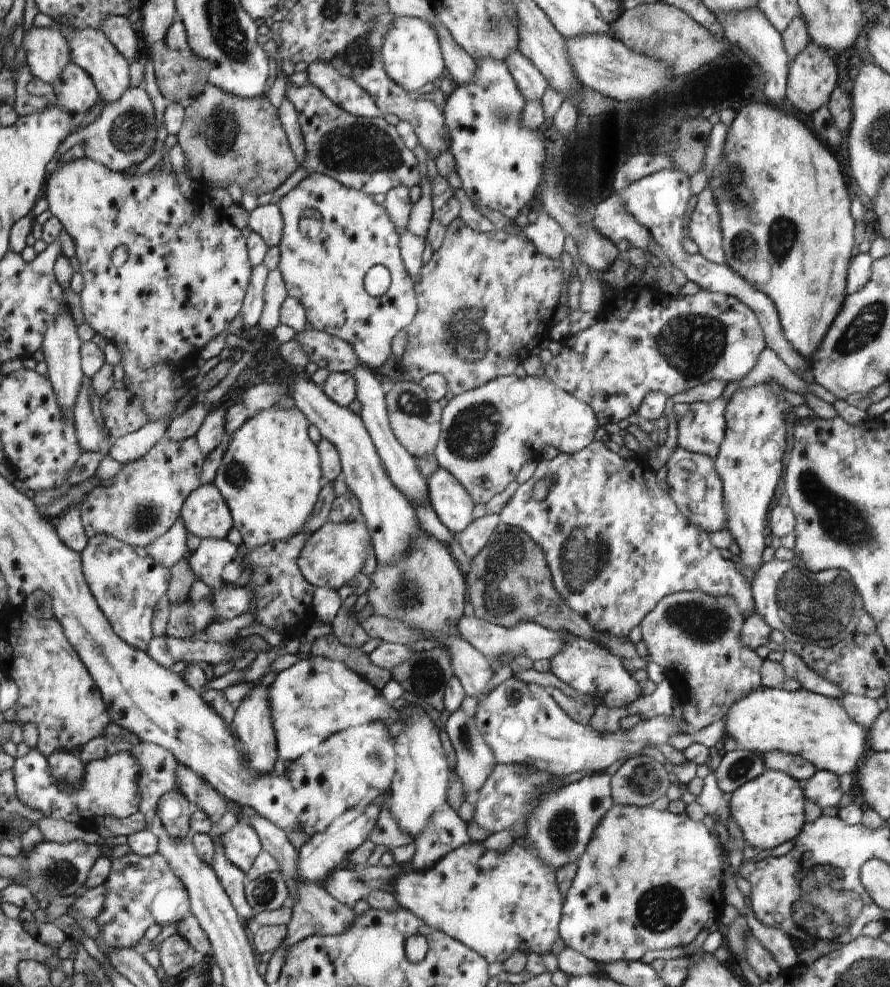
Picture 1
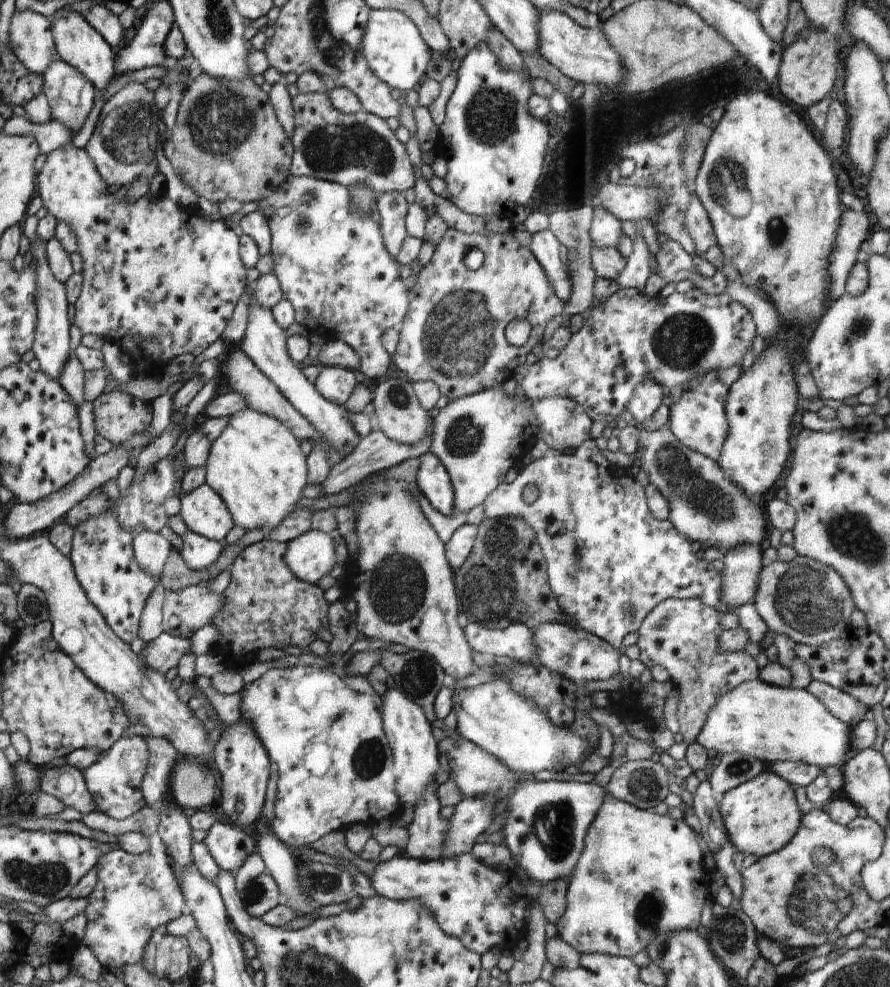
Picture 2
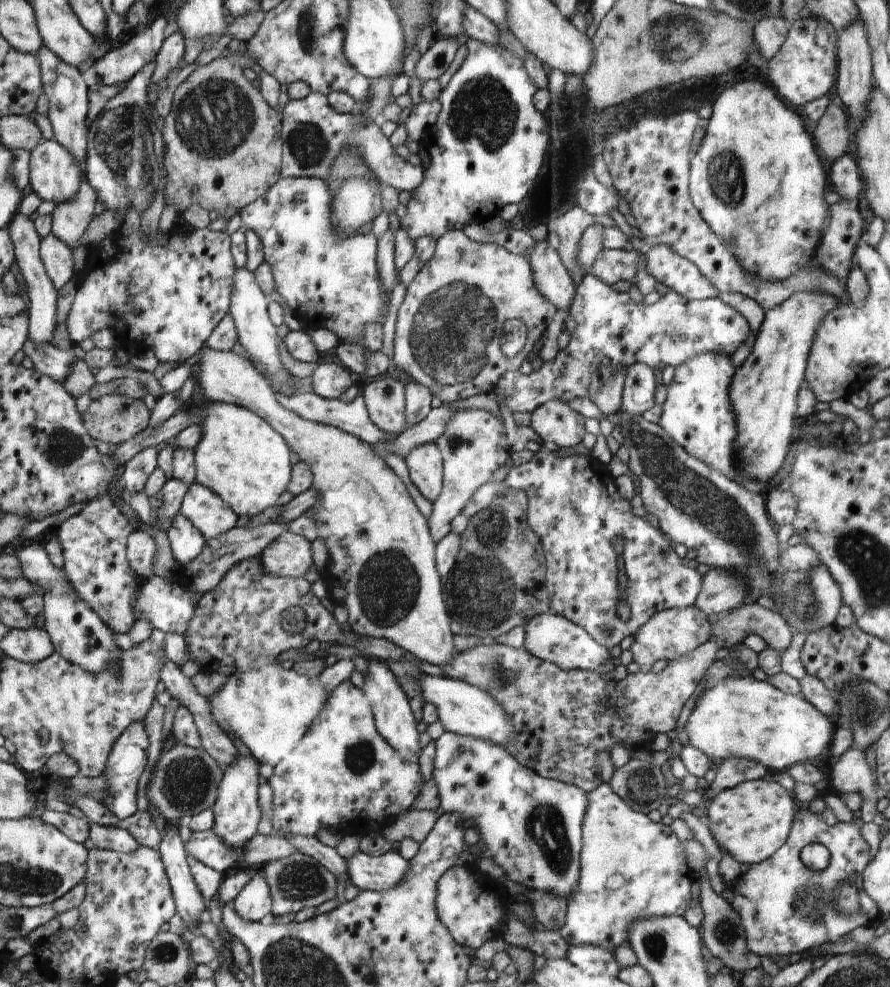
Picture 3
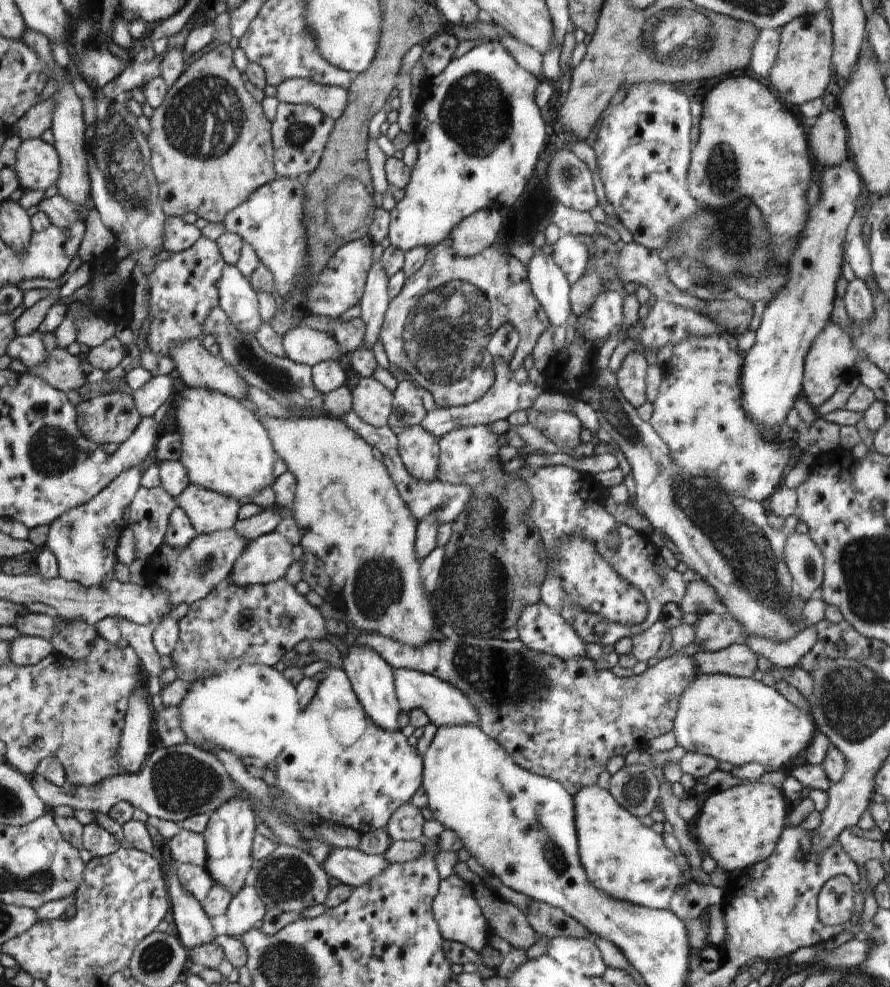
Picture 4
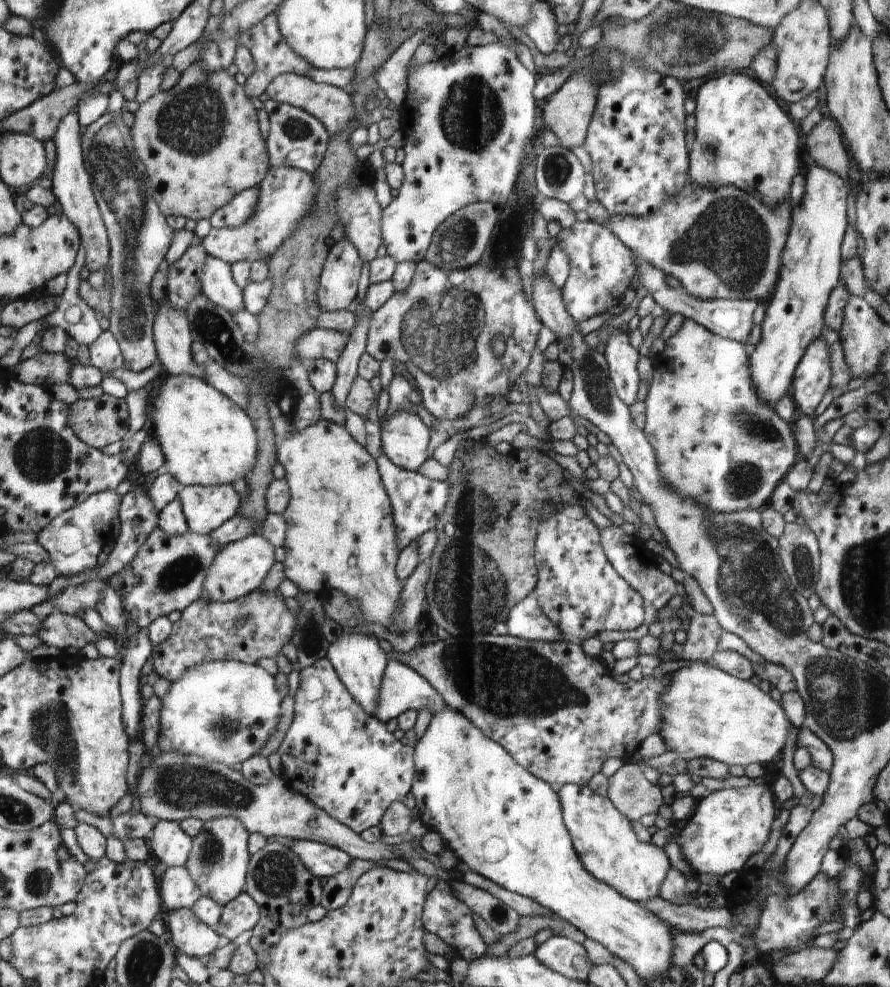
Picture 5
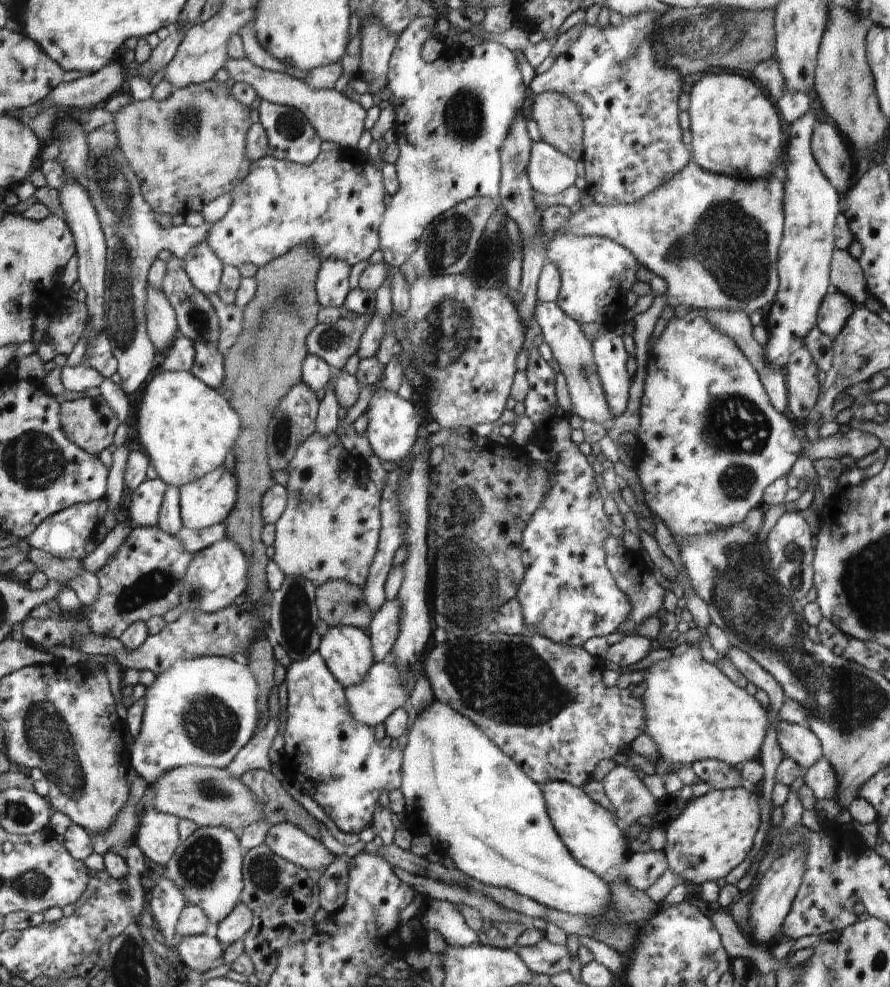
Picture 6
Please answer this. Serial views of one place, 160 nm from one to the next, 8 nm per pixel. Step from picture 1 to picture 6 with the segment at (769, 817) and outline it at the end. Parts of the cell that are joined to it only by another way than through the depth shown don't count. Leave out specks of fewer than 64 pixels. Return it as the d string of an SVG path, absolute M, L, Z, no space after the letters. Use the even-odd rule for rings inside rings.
M742 787L715 789L688 803L682 814L663 827L668 868L678 881L702 884L725 878L748 856L761 824L759 791Z

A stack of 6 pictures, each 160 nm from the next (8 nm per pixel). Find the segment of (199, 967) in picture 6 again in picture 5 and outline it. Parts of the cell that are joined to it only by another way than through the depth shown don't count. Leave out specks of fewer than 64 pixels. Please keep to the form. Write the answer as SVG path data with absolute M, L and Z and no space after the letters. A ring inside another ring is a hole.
M178 908L168 916L168 928L175 949L191 957L202 959L218 948L220 936L200 922L190 908Z

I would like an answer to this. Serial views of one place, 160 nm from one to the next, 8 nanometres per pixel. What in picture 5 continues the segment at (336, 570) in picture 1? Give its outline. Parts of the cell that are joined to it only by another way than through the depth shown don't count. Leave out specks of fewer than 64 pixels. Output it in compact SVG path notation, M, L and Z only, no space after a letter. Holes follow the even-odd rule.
M260 532L232 542L222 547L222 558L218 558L218 566L210 570L210 582L206 582L206 594L202 594L202 598L208 598L210 602L231 602L246 597L262 584L272 564L274 548Z

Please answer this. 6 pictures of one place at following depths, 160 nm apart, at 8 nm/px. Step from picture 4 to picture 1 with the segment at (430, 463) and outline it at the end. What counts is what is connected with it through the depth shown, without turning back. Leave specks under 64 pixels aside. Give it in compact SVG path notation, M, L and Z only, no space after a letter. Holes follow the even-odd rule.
M438 469L427 478L429 503L440 522L454 535L464 532L472 522L476 503L469 491L449 470Z

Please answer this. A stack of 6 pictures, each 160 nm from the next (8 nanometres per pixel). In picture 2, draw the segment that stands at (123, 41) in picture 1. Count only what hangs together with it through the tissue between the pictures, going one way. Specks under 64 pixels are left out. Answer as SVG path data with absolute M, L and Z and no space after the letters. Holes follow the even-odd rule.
M94 4L87 12L84 13L84 17L90 24L97 30L104 38L113 50L117 52L122 44L124 29L118 21L118 16L114 15L105 4Z

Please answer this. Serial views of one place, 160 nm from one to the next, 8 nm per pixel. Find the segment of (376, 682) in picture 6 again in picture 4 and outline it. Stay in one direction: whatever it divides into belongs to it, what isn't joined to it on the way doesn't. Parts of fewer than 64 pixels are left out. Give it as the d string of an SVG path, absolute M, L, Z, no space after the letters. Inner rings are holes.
M398 669L396 674L397 696L401 704L401 712L410 712L415 709L424 710L431 724L438 729L442 726L464 726L464 724L474 724L480 726L480 716L478 710L470 698L452 686L450 682L444 682L436 676L431 676L411 669Z

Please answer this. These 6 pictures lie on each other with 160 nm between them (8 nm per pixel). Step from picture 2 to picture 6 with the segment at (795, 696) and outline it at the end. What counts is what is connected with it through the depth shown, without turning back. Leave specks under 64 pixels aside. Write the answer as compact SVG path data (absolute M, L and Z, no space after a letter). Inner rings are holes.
M681 633L677 640L679 651L671 658L654 662L644 676L644 712L646 712L646 732L660 753L660 758L672 764L690 764L698 760L715 759L730 767L740 762L758 760L766 730L770 726L768 711L760 706L756 696L750 695L745 688L736 686L716 665L701 657L701 650L694 645L687 645L687 633Z

